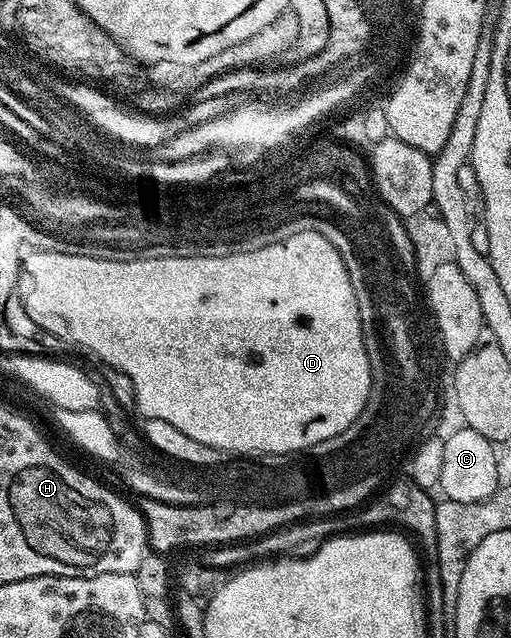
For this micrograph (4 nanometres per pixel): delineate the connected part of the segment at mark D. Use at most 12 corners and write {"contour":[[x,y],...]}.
{"contour":[[330,236],[27,261],[142,416],[303,452],[370,364]]}

